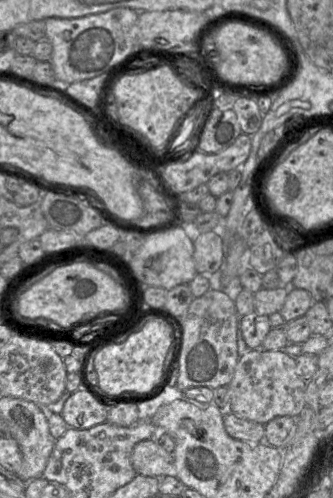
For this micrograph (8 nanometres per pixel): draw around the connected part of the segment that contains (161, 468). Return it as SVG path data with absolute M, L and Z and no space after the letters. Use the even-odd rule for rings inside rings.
M154 439L138 442L132 451L131 462L140 475L162 478L173 473L173 454Z

